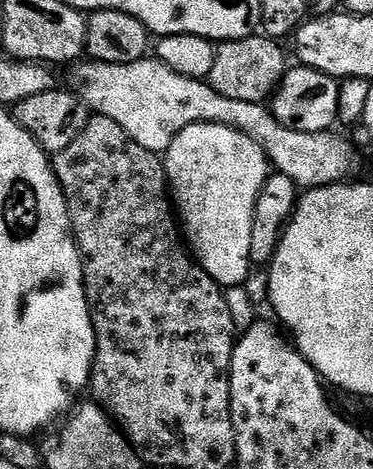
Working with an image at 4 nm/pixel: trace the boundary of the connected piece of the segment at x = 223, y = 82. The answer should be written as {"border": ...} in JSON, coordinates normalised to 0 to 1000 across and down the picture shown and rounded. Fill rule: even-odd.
{"border":[[[684,75],[592,90],[574,107],[574,132],[558,177],[611,211],[654,211],[654,220],[710,217],[743,192],[772,145],[767,122],[743,85],[710,75]]]}

